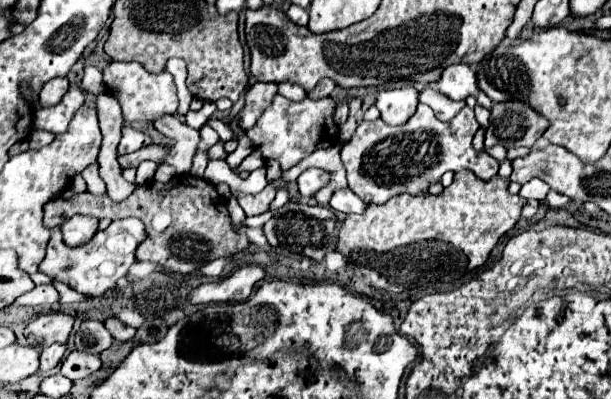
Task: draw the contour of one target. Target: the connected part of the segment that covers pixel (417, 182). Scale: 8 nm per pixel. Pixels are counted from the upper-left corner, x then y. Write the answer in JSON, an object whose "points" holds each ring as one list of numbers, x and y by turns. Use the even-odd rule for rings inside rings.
{"points":[[419,105,415,115,399,127,387,125,383,119,371,123,359,123,351,139,341,147,341,161,347,169,349,189,357,193,365,203,387,203,391,197,401,193,423,195,427,187,437,183,447,171,469,169,479,179,491,179,499,163,481,151,475,151,471,139,479,123,471,107,463,107,449,123,439,121,431,107]]}

